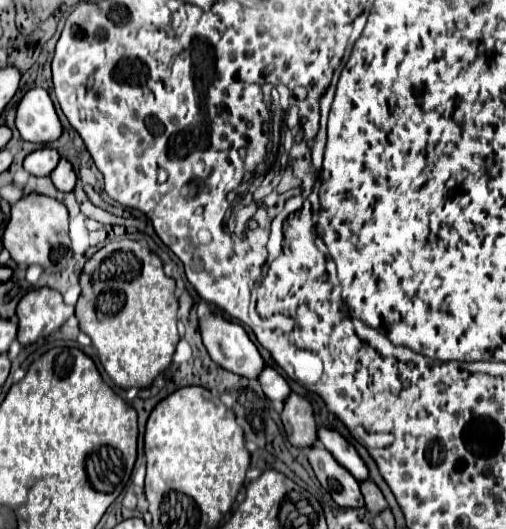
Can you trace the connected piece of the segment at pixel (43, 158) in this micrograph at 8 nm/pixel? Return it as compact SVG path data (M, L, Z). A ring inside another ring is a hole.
M41 147L41 149L37 149L25 157L23 167L27 173L31 173L35 177L47 177L57 167L59 159L61 157L53 147Z

